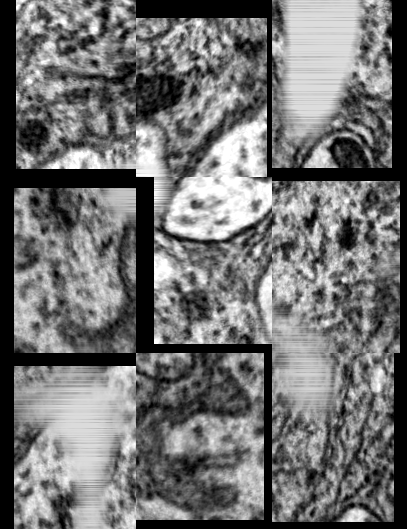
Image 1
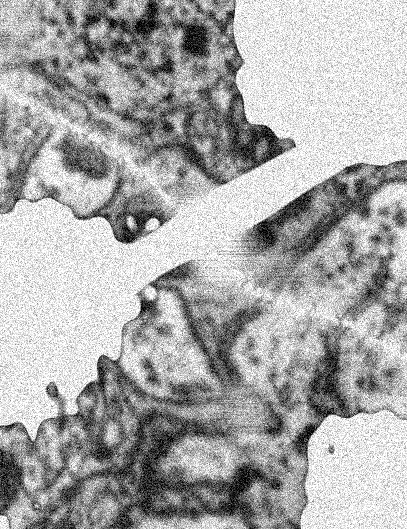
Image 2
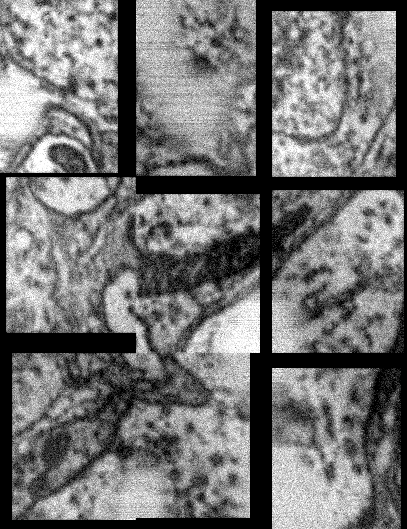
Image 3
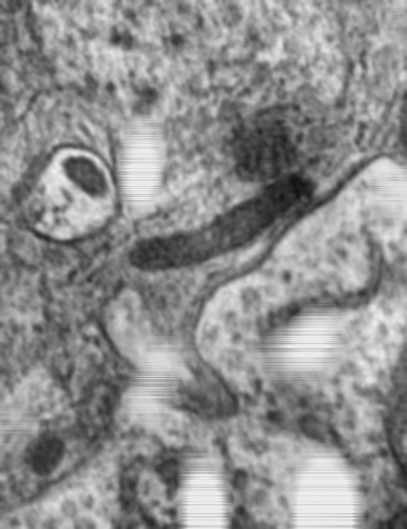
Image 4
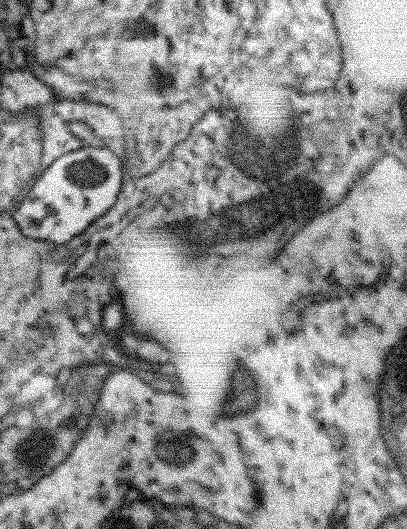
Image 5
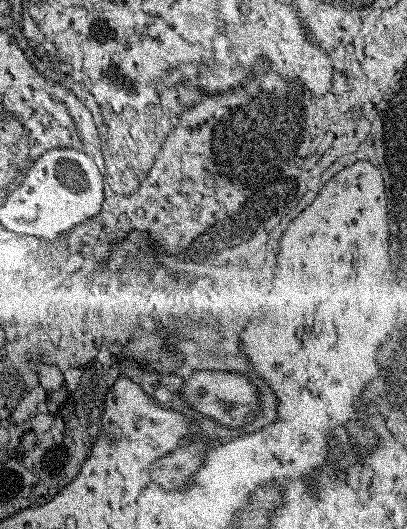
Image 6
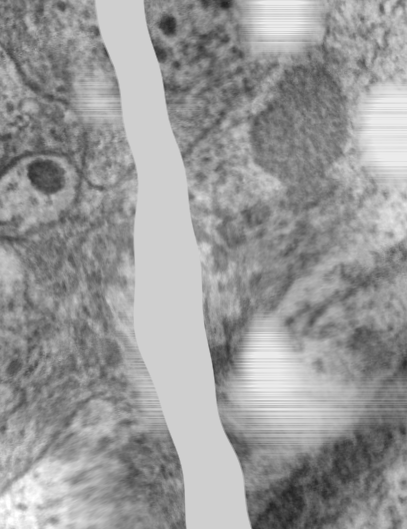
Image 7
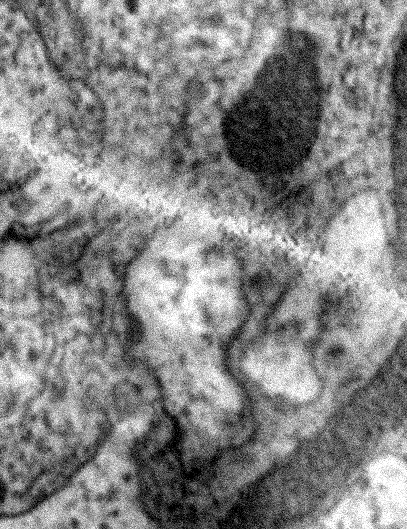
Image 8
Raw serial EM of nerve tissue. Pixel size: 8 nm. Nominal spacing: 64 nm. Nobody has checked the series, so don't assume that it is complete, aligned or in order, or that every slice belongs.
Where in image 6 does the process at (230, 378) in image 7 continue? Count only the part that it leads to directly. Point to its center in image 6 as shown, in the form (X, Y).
(225, 396)

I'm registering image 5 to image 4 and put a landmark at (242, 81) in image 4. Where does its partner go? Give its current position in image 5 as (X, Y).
(235, 69)

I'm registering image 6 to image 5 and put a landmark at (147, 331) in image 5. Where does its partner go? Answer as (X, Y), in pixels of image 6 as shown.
(157, 335)

